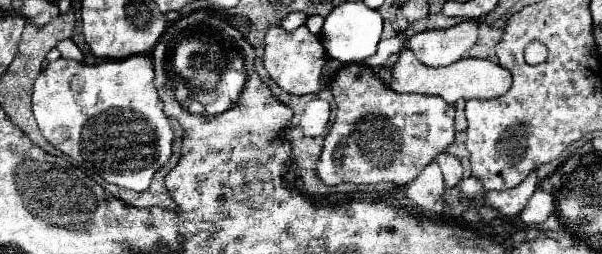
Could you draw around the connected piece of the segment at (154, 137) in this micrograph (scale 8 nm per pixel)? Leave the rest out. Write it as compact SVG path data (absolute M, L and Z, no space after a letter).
M132 55L100 65L60 57L38 75L32 107L46 141L80 165L86 165L106 183L146 191L154 173L172 155L174 129L154 87L154 69L148 55Z

